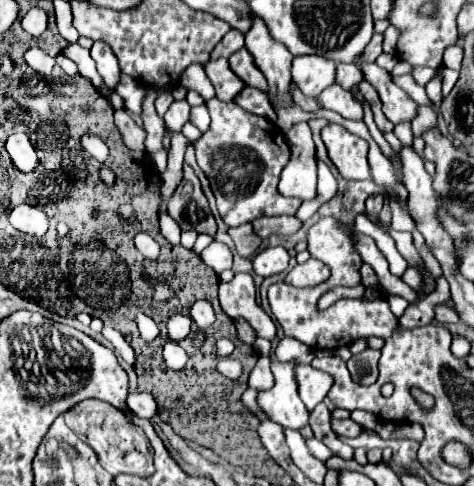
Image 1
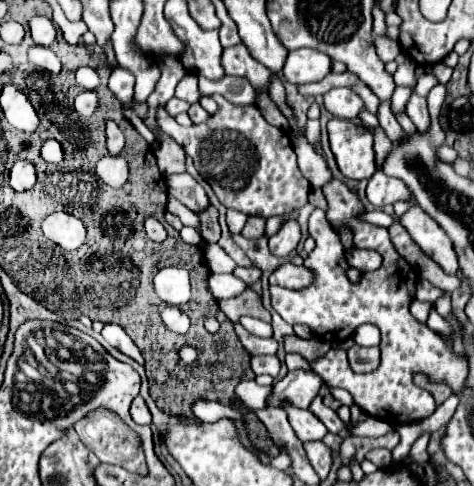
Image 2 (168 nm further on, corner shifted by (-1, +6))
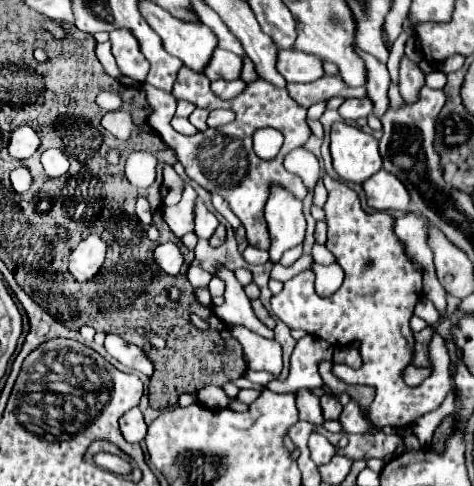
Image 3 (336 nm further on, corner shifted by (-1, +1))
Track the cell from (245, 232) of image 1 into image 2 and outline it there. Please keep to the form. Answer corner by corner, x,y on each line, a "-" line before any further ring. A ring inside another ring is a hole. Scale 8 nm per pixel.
228,209
228,213
226,213
226,223
228,223
228,229
230,229
230,233
240,233
242,231
242,227
244,227
244,223
246,223
246,215
244,213
240,213
240,211
236,211
236,209

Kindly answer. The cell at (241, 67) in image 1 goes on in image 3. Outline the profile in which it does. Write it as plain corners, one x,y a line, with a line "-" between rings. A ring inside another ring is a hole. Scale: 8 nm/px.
216,48
212,54
212,64
206,66
204,74
210,80
236,80
242,74
242,58
228,50

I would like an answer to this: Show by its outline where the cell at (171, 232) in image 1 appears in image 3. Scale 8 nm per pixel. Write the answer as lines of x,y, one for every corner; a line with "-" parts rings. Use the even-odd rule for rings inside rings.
185,182
182,192
182,200
176,206
166,206
162,210
162,216
166,220
166,224
170,226
170,230
182,238
184,234
194,230
194,202
197,194
194,189

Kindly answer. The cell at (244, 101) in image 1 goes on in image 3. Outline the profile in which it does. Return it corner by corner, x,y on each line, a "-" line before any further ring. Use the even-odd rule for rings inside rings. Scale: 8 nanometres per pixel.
218,80
218,82
212,82
212,90
218,98
222,100
230,100
230,98
236,98
238,94
242,94
246,88
244,80
234,80
234,82
226,82
226,80

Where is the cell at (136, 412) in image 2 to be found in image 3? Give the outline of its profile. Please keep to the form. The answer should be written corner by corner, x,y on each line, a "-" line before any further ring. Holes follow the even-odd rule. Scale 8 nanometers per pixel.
132,408
128,410
122,418
120,418
120,430
124,434
124,438
128,442
142,442
146,436
146,422
144,416
140,412
140,408

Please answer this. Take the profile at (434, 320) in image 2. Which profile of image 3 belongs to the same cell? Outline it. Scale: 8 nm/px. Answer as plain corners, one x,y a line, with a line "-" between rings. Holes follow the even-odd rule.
428,298
418,300
414,314
420,316
422,320
426,320
426,324
430,324
430,326
434,326
436,322
440,322
440,314
438,314
438,310
434,308
434,304

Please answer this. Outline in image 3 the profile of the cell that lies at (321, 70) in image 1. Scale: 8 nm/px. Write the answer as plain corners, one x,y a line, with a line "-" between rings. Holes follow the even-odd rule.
296,50
278,52
278,72
286,82
314,82
324,76
320,58
312,58
310,54
300,54

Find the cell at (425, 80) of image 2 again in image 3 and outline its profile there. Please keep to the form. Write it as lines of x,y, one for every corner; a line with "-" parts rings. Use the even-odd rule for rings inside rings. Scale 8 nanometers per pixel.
434,70
426,76
426,86
428,88
444,88
444,84
446,84
446,74
440,72
440,70

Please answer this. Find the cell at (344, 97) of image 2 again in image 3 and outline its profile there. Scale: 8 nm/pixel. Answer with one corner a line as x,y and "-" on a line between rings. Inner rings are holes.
348,98
340,108
338,108
338,112
340,112
340,116
346,120
346,122
356,122
358,118
362,118
362,116
368,116
370,112
372,112
373,104
369,98
362,98
362,100
358,100
358,98

